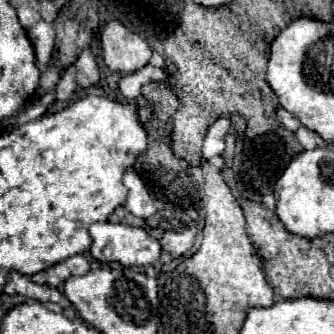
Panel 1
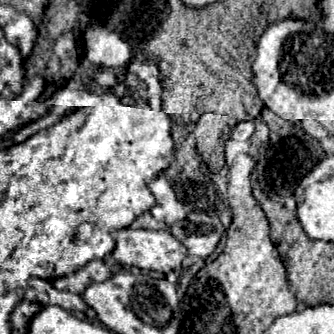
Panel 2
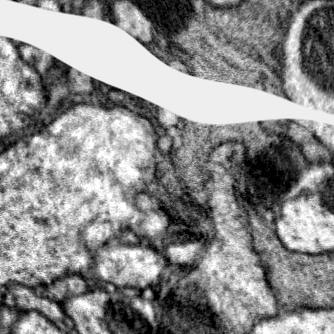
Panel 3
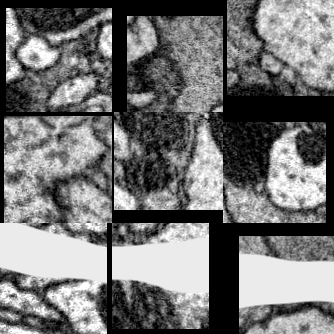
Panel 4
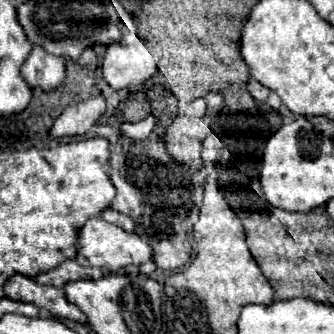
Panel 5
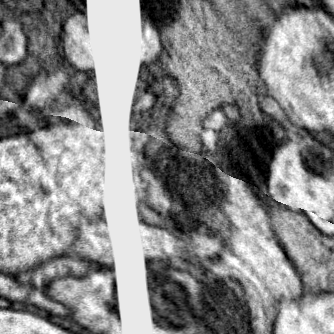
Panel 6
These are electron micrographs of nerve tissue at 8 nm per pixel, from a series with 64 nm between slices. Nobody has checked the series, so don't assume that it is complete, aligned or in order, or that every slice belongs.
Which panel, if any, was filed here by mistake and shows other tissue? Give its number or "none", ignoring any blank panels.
none

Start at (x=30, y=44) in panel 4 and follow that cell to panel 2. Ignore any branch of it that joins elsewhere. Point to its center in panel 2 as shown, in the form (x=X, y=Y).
(x=22, y=34)

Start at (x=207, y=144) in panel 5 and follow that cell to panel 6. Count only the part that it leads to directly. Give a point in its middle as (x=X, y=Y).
(x=216, y=121)

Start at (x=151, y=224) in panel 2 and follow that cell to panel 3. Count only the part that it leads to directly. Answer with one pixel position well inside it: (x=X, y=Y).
(x=126, y=239)

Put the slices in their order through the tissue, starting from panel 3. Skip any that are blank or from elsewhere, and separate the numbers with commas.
3, 2, 1, 6, 5, 4

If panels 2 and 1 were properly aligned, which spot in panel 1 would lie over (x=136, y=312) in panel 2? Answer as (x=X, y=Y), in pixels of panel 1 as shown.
(x=116, y=309)

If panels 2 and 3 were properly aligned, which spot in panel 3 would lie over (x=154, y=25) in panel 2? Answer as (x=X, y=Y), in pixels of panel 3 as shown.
(x=176, y=18)

